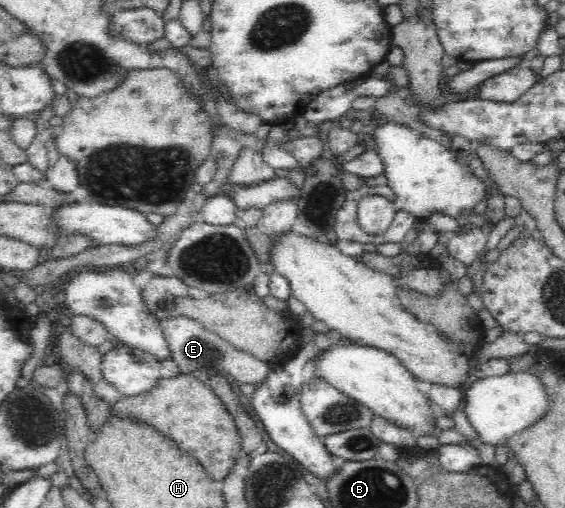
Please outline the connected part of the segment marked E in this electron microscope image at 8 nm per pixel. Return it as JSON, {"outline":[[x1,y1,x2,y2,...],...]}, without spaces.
{"outline":[[169,315,165,320,161,320,163,336,170,346,170,359,174,360,180,373,192,373,193,371,206,370,209,376,221,374,228,371,240,383,253,384,254,386,265,383,271,368,267,362,260,361,227,341,224,341,213,331,202,327,200,323,188,317,180,315]]}

